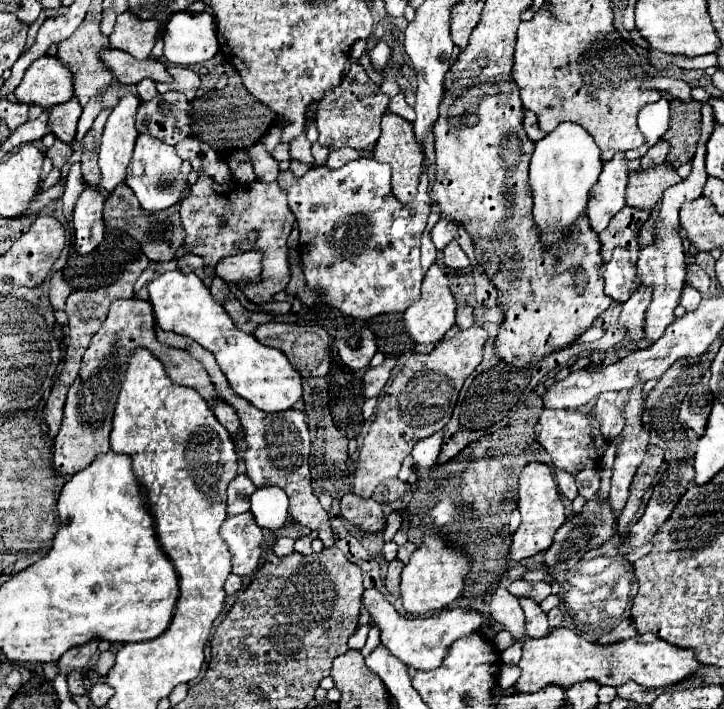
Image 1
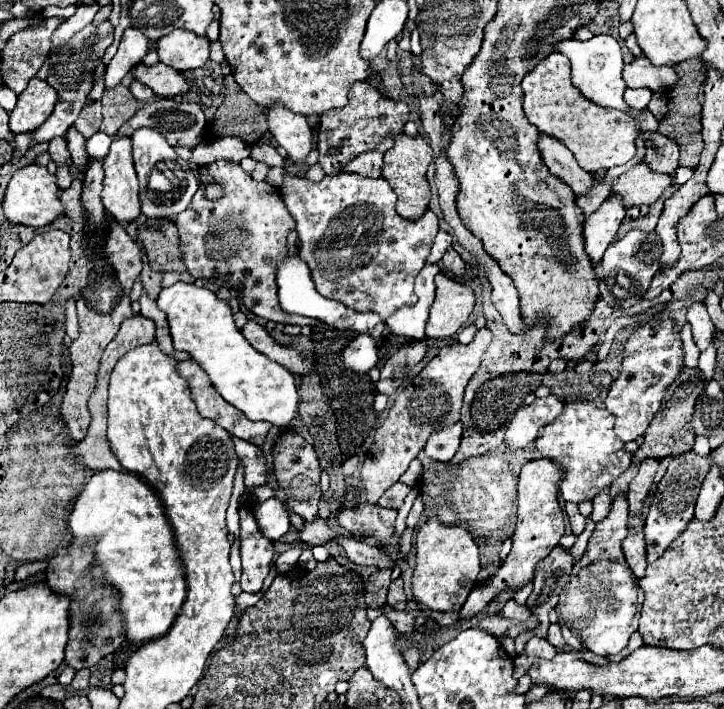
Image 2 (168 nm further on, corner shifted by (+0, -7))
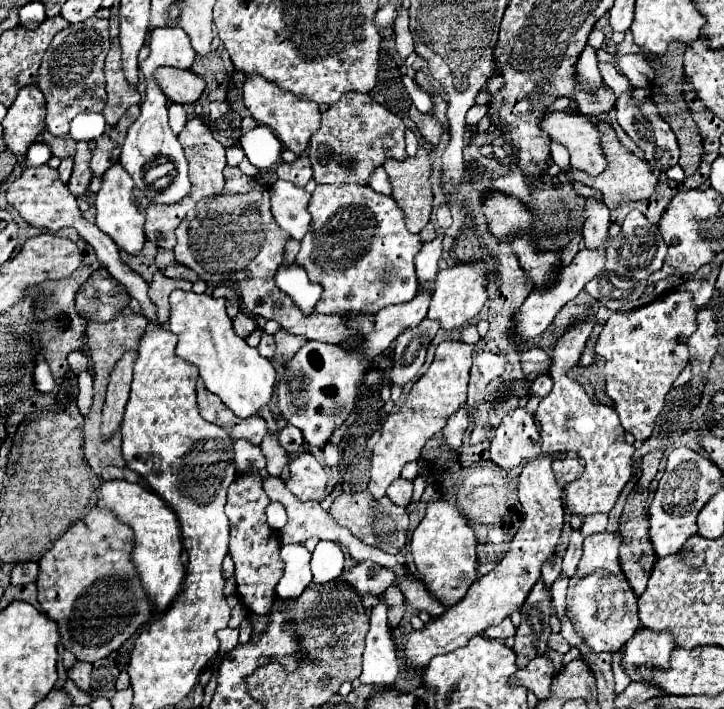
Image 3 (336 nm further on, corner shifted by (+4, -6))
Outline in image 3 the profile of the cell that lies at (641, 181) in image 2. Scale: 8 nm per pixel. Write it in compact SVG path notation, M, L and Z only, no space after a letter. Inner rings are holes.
M594 120L600 130L604 132L602 134L602 148L604 148L604 154L608 158L608 166L606 170L600 174L600 176L590 176L586 172L580 172L580 170L570 170L570 178L576 180L576 182L582 182L590 188L596 188L604 194L604 204L612 210L612 208L620 208L620 206L626 206L626 204L632 204L632 202L648 202L652 198L652 194L656 192L656 186L658 186L658 178L656 174L652 172L652 168L640 160L636 154L628 152L622 142L616 138L614 134L614 128L610 124L606 124L606 120Z

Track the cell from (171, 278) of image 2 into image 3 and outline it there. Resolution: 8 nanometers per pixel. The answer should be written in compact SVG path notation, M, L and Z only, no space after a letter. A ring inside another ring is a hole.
M156 272L152 282L150 282L150 300L156 304L158 308L158 322L164 324L168 322L168 310L170 310L170 304L168 304L168 294L174 290L174 288L182 288L182 290L190 290L192 288L192 282L188 280L172 280L172 278L166 278L164 274Z

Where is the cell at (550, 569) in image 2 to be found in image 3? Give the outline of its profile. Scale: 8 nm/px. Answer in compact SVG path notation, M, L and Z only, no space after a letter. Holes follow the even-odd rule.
M538 578L536 586L530 590L524 606L520 608L522 622L514 636L514 652L518 668L524 668L534 656L546 654L550 636L550 616L552 616L552 596L546 590L544 580Z

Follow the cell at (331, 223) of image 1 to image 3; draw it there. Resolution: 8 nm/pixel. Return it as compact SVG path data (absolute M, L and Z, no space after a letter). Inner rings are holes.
M318 184L308 202L308 212L312 216L312 222L310 222L308 234L300 242L302 248L296 256L296 262L304 266L310 282L316 282L324 288L322 298L316 304L316 312L376 314L384 306L408 302L416 296L418 278L414 270L414 256L420 252L422 240L418 234L408 232L402 210L390 196L374 192L370 186Z

